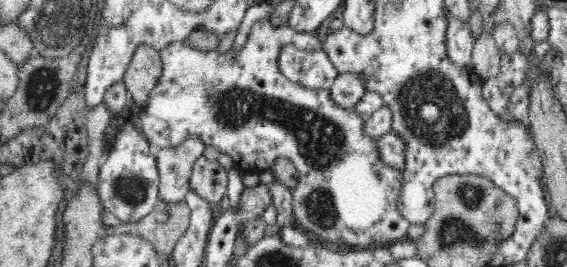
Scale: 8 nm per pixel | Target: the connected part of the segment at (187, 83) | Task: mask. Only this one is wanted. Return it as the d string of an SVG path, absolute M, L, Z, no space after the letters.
M268 18L260 19L251 26L249 33L246 37L246 44L241 46L239 51L227 51L227 53L219 53L217 49L215 51L199 51L199 49L193 49L187 41L171 42L167 43L159 49L161 67L161 77L159 77L159 83L155 85L153 89L148 93L146 97L145 107L143 111L139 113L139 123L141 123L141 131L145 131L143 135L147 136L147 139L152 146L156 149L177 147L182 144L187 137L194 136L194 139L199 139L207 147L215 147L220 152L229 155L233 160L233 167L238 168L245 175L250 171L263 172L268 169L272 169L274 161L277 158L287 158L295 167L298 173L299 185L301 181L305 181L305 207L292 207L293 217L292 222L297 223L301 229L321 237L323 241L327 243L335 243L339 247L351 247L353 251L355 249L369 249L373 245L379 245L379 247L390 247L395 244L395 241L405 240L406 233L408 232L411 223L407 221L401 212L397 209L398 197L400 196L400 189L402 184L402 170L393 169L388 165L383 164L380 161L380 157L377 151L376 139L371 139L364 132L364 121L354 108L343 109L333 103L330 96L330 90L316 90L304 87L293 81L290 81L285 75L282 75L279 70L279 53L281 53L281 47L283 45L295 45L297 49L303 51L319 51L322 49L322 42L317 38L315 33L297 33L293 31L293 28L287 23L280 26L273 26L271 20Z

